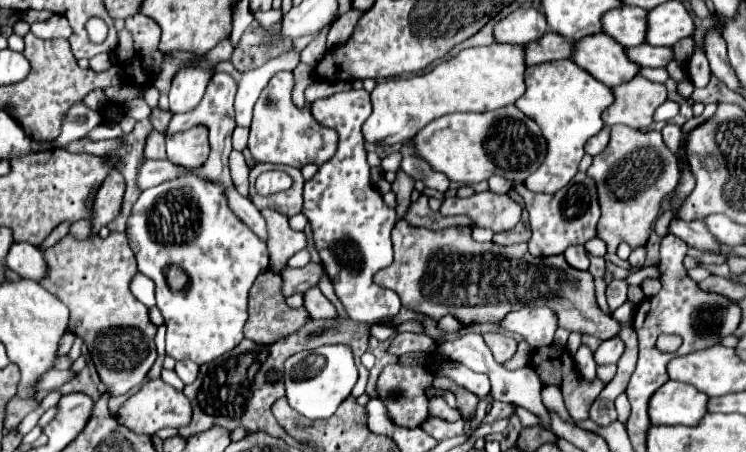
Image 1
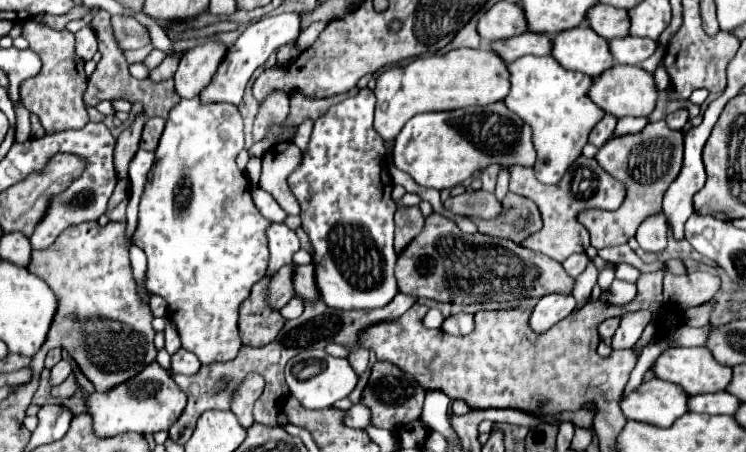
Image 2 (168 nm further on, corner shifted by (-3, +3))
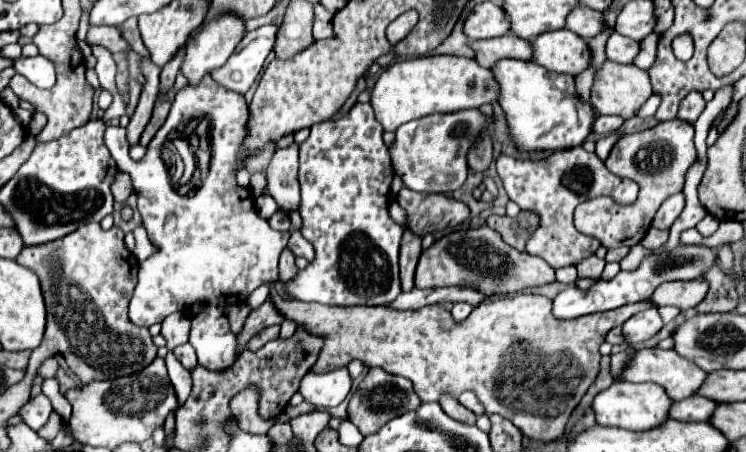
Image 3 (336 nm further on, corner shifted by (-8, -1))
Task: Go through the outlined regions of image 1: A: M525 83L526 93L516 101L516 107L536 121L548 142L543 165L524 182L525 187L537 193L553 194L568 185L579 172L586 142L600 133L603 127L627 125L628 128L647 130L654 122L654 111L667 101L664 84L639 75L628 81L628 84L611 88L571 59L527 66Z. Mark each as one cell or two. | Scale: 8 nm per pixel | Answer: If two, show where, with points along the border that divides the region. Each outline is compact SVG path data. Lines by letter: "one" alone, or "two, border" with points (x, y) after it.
A: two, border (612, 88), (613, 101), (600, 116), (605, 125)

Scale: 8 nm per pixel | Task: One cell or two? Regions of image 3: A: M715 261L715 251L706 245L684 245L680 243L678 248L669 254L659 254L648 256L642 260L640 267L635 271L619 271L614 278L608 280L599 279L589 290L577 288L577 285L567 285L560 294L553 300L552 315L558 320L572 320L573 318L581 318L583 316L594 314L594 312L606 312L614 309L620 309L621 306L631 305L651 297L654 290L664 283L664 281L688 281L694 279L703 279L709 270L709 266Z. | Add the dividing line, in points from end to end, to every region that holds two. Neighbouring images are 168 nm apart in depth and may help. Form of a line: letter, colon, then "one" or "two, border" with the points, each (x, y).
A: one

